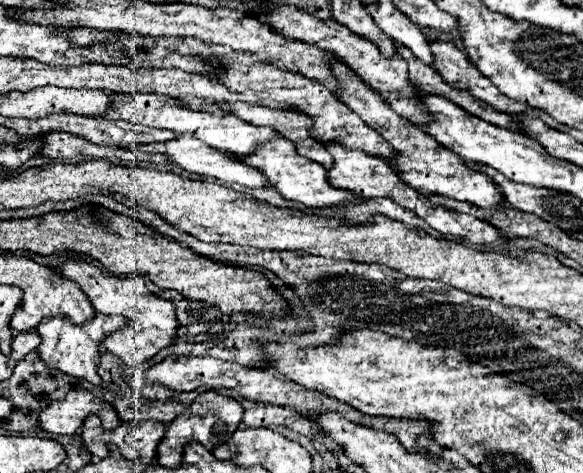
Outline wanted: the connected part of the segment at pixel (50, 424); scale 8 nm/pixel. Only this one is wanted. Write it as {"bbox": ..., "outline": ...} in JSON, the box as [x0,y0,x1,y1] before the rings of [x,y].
{"bbox":[40,390,120,434],"outline":[[[72,390],[64,400],[56,400],[40,412],[40,426],[50,434],[76,434],[88,414],[98,414],[102,420],[108,420],[110,430],[120,424],[120,418],[110,404],[98,400],[88,390]]]}

